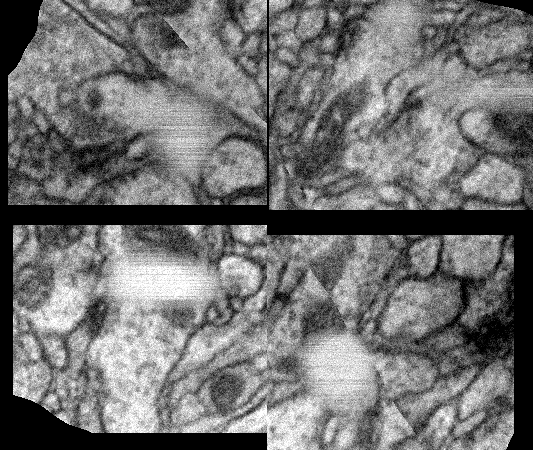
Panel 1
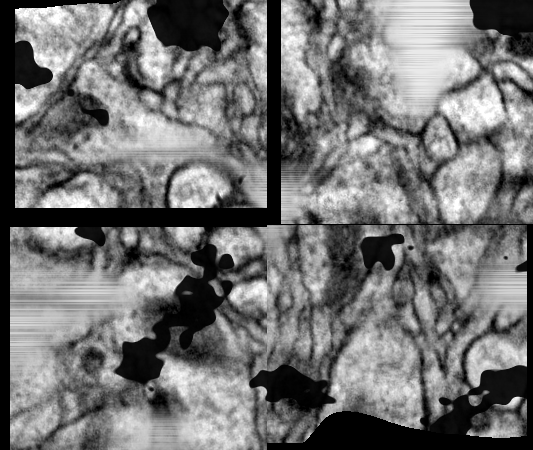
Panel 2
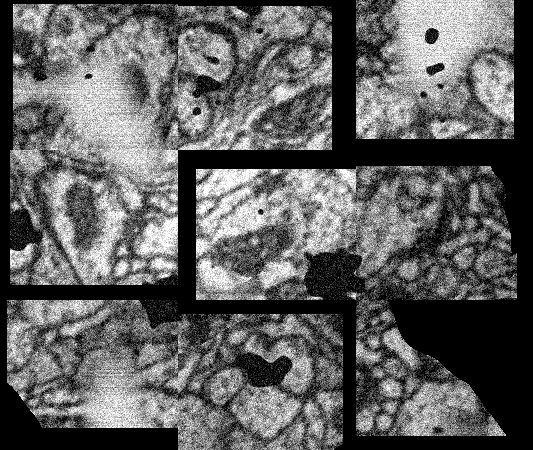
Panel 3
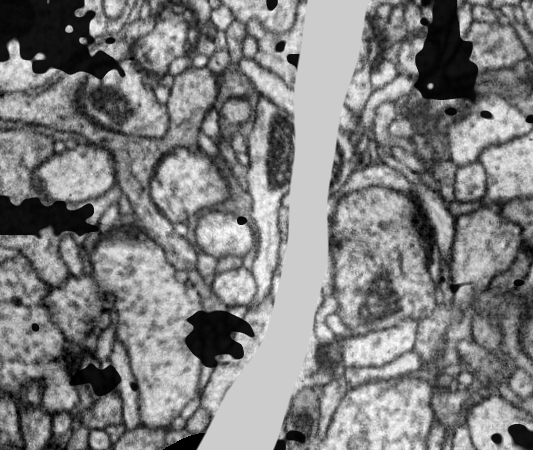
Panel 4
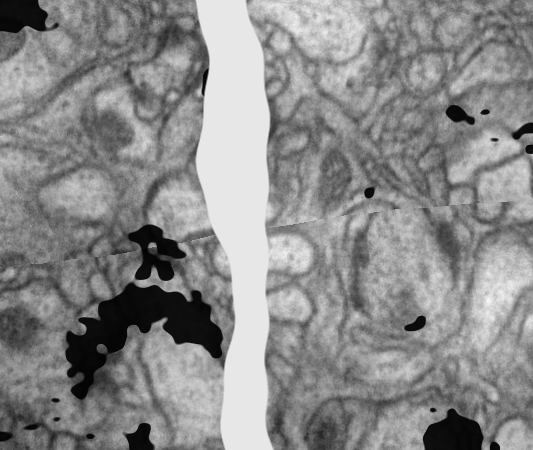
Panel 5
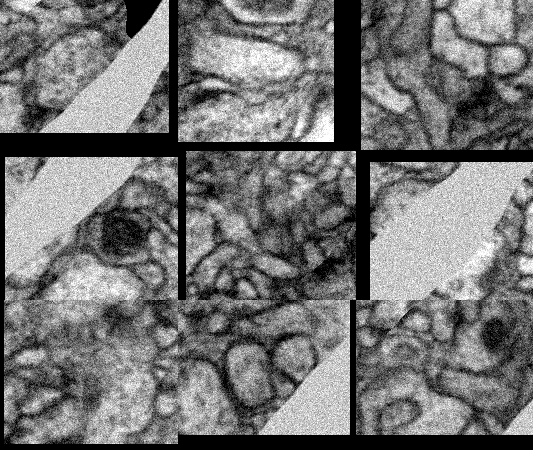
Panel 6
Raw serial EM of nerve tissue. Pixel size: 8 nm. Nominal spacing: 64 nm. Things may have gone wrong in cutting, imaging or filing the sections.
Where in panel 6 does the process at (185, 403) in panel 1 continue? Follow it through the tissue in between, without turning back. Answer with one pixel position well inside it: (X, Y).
(151, 273)

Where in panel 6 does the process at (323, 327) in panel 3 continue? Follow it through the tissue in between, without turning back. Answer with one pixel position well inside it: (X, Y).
(372, 78)

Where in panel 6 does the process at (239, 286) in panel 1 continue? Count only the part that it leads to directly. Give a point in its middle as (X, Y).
(293, 356)

